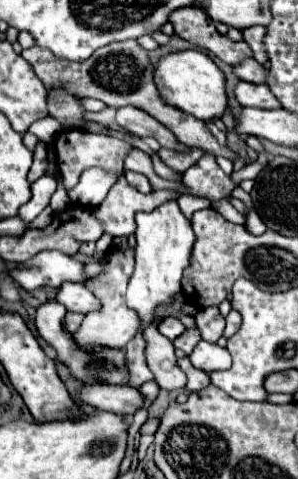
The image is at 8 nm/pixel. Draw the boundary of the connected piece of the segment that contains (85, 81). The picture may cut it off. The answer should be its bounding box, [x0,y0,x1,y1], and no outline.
[22,40,234,160]

